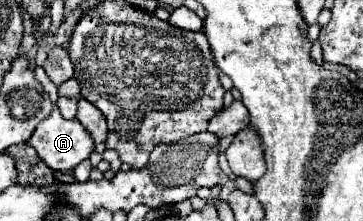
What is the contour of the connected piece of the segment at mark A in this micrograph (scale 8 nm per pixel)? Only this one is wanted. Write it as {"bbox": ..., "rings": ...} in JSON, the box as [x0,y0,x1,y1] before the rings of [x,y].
{"bbox":[28,106,94,170],"rings":[[[56,106],[52,114],[38,124],[28,144],[52,170],[72,170],[94,152],[90,132],[78,120],[64,120]]]}

